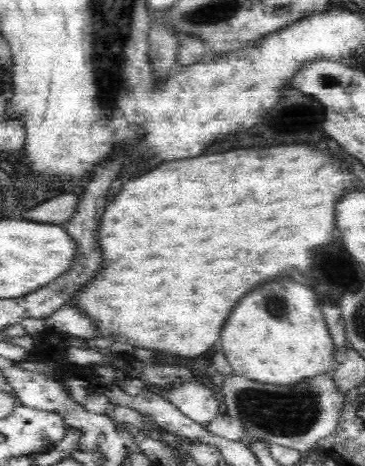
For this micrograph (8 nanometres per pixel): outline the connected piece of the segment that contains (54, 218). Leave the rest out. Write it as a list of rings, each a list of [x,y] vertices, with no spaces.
[[[73,193],[53,195],[45,203],[35,206],[29,213],[25,213],[27,220],[43,222],[46,224],[67,224],[75,215],[79,205],[79,196]]]

